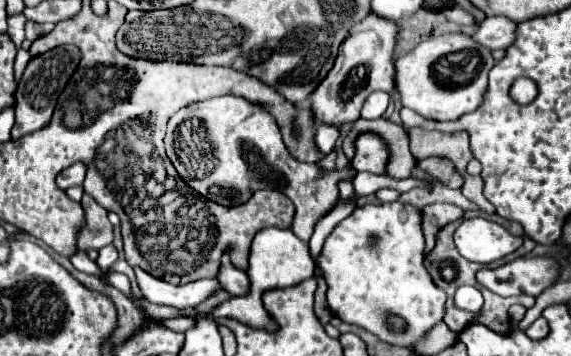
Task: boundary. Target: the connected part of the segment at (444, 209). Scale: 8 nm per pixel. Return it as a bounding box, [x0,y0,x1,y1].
[421,204,463,252]

